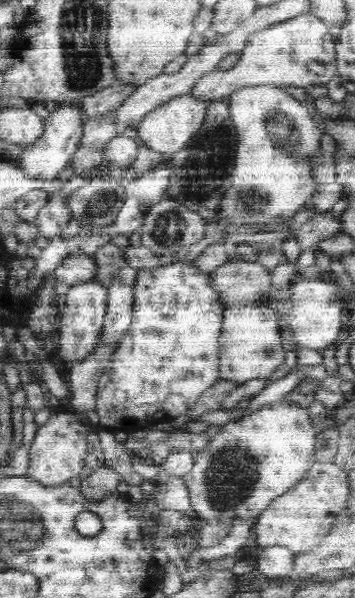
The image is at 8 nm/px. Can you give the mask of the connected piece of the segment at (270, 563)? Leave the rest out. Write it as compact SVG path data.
M273 545L259 549L256 568L269 579L281 579L281 576L289 576L295 570L295 552L288 546Z

